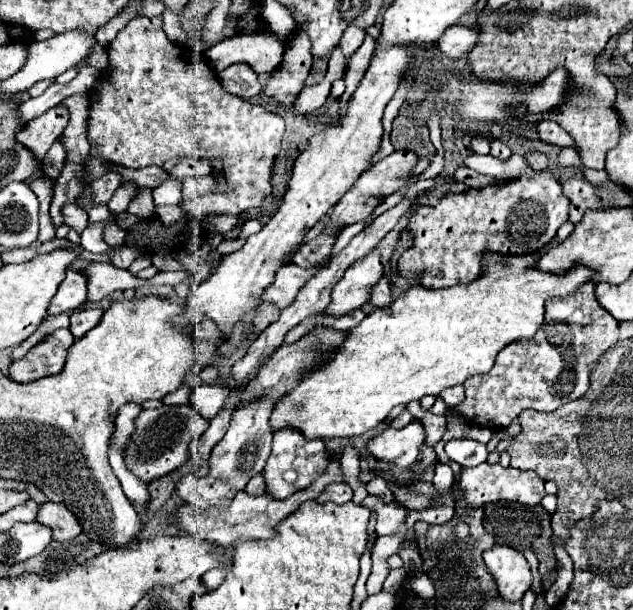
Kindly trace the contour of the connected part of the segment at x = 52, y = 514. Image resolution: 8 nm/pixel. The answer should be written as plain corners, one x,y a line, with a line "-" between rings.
55,502
41,504
37,522
49,526
53,530
53,540
57,540
57,542
73,540
81,534
81,524
77,522
75,514
69,512
65,506
55,504

